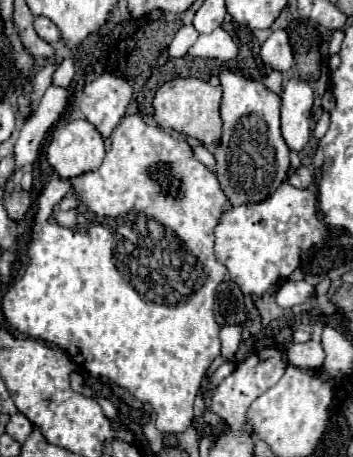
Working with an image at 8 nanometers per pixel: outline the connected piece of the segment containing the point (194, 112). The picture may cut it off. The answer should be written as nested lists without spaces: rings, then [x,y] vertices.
[[[174,78],[166,84],[162,84],[152,100],[154,108],[154,120],[164,130],[176,130],[184,136],[200,140],[204,146],[212,146],[218,142],[218,136],[222,134],[222,120],[220,120],[220,100],[222,100],[222,88],[212,86],[210,82],[198,80],[198,78]]]

